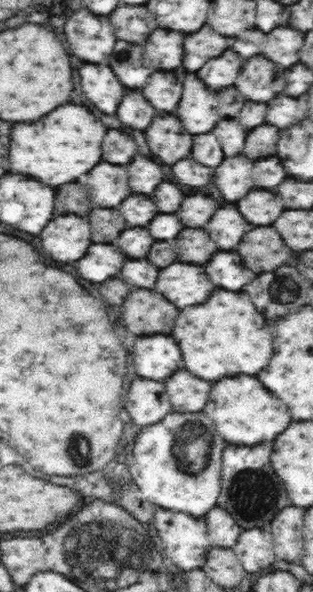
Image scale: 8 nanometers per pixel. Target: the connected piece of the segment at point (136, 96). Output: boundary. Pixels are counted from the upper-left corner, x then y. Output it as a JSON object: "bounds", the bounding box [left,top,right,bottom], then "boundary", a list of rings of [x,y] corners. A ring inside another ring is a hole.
{"bounds":[118,91,156,131],"boundary":[[[128,91],[126,101],[122,101],[122,105],[118,107],[118,117],[124,125],[136,131],[144,131],[156,117],[156,109],[144,99],[140,91]]]}

